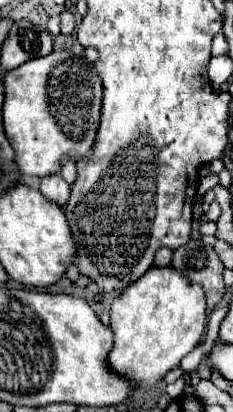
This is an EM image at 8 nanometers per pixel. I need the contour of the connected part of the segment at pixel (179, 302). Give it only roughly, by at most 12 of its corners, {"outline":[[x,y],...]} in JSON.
{"outline":[[149,269],[111,305],[109,367],[151,389],[197,347],[201,285]]}

